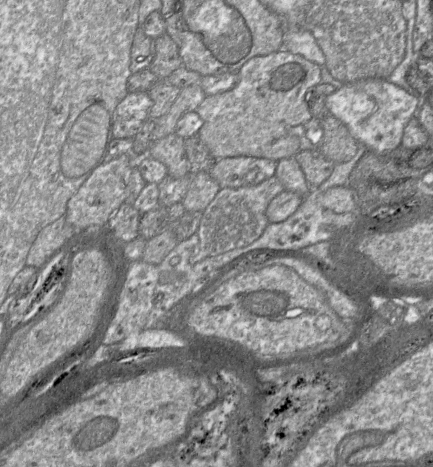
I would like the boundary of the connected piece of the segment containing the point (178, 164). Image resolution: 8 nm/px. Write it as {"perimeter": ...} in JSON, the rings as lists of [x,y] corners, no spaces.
{"perimeter":[[[175,133],[157,141],[152,141],[147,156],[162,162],[171,177],[191,176],[189,175],[189,163],[184,147],[184,139]]]}

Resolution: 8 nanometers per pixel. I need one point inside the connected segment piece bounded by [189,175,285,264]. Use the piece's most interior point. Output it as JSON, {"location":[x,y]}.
{"location":[236,217]}

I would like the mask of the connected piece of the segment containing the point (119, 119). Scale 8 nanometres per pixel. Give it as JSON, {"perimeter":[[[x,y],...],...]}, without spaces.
{"perimeter":[[[128,92],[115,110],[113,138],[133,138],[149,118],[151,105],[148,92]]]}

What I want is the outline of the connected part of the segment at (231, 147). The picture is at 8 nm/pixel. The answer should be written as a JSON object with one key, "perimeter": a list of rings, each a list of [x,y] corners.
{"perimeter":[[[282,48],[249,59],[238,71],[236,85],[225,92],[206,95],[196,109],[203,120],[198,135],[215,159],[236,156],[279,161],[300,151],[296,127],[312,118],[306,93],[321,83],[320,66]]]}

